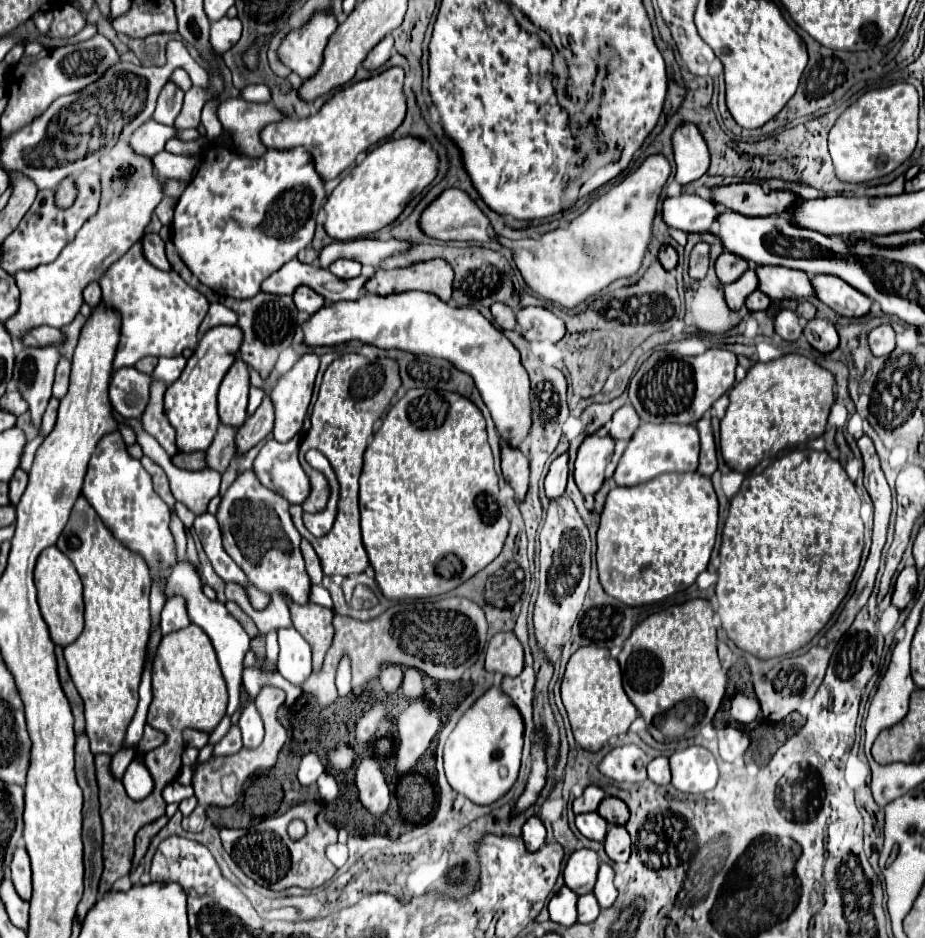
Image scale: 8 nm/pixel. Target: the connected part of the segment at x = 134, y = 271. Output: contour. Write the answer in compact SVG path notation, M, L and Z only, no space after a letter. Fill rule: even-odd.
M139 241L127 251L127 255L123 255L123 259L107 269L99 285L105 303L119 309L123 317L121 341L113 369L133 367L147 355L177 357L183 349L197 347L199 325L207 315L209 301L199 291L183 283L175 271L161 271L157 267L151 267L151 263L147 263L139 251Z

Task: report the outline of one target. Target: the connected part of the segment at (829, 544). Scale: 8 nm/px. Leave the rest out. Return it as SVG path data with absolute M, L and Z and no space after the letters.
M801 449L793 451L791 455L781 457L773 465L769 465L763 473L759 475L749 475L745 477L739 493L733 497L731 507L729 507L729 517L723 527L723 547L721 547L721 565L719 565L719 581L717 581L717 603L719 603L719 617L721 617L721 627L725 629L727 637L743 651L759 657L759 659L771 659L771 657L781 657L787 653L793 653L801 647L805 647L831 619L831 615L837 611L839 603L845 599L851 581L859 569L861 551L863 551L863 521L859 515L861 507L861 497L855 489L855 483L847 477L845 469L841 467L839 461L831 459L827 451L815 451L815 449Z

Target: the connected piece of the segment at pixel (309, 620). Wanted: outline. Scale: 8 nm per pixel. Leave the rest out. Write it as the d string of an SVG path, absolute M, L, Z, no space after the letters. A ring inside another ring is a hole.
M291 603L293 627L303 635L303 639L313 649L313 671L319 671L325 653L333 641L333 611L319 607L315 603L295 605Z

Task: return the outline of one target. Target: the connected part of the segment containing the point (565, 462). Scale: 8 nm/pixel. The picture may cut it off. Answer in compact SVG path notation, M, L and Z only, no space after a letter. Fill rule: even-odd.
M565 451L563 455L555 457L549 473L545 477L545 493L547 497L559 497L565 493L565 483L567 483L567 475L569 475L569 453Z

